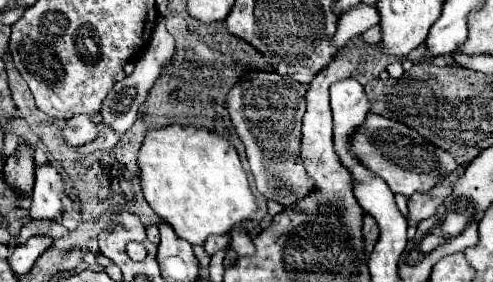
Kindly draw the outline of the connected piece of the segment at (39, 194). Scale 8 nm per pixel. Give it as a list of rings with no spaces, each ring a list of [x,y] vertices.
[[[37,166],[35,172],[35,188],[31,194],[31,208],[29,214],[31,218],[47,218],[47,220],[61,220],[63,214],[63,204],[59,194],[65,192],[63,188],[63,178],[61,174],[51,166]]]

